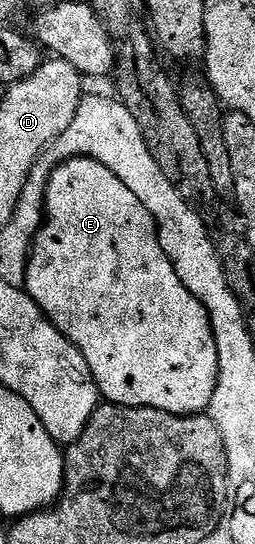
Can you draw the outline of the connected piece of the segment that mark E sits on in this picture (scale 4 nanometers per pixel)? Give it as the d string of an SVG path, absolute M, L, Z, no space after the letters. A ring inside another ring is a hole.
M70 158L53 170L44 193L42 225L32 242L32 253L28 255L28 270L24 274L23 289L27 290L28 295L38 304L44 317L49 318L80 349L105 403L113 406L145 406L171 414L186 415L203 414L211 407L220 369L218 344L214 340L210 316L199 300L188 291L186 284L178 280L174 264L170 264L166 252L162 252L156 222L150 212L142 208L142 200L138 200L138 196L134 196L134 192L130 192L130 188L126 188L126 184L122 184L122 180L114 176L114 172L110 172L110 168L98 164L92 158Z

